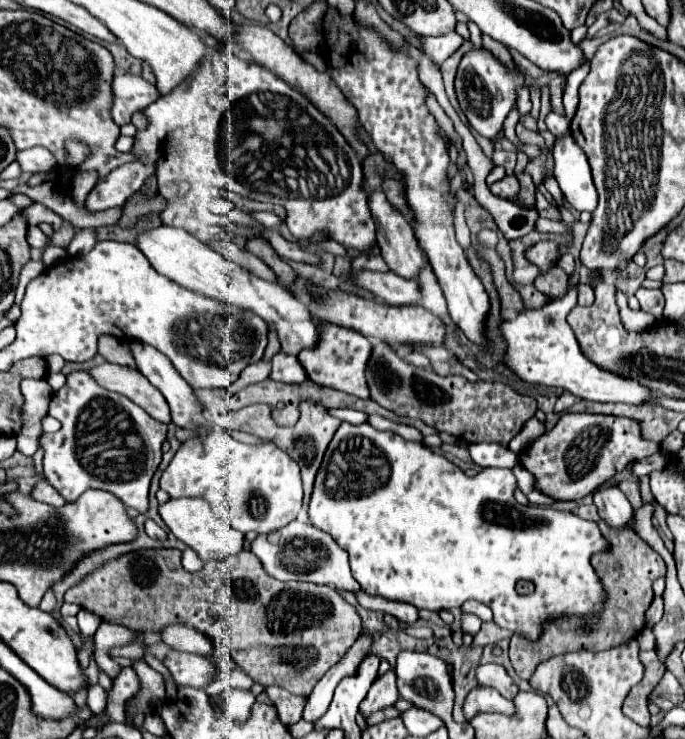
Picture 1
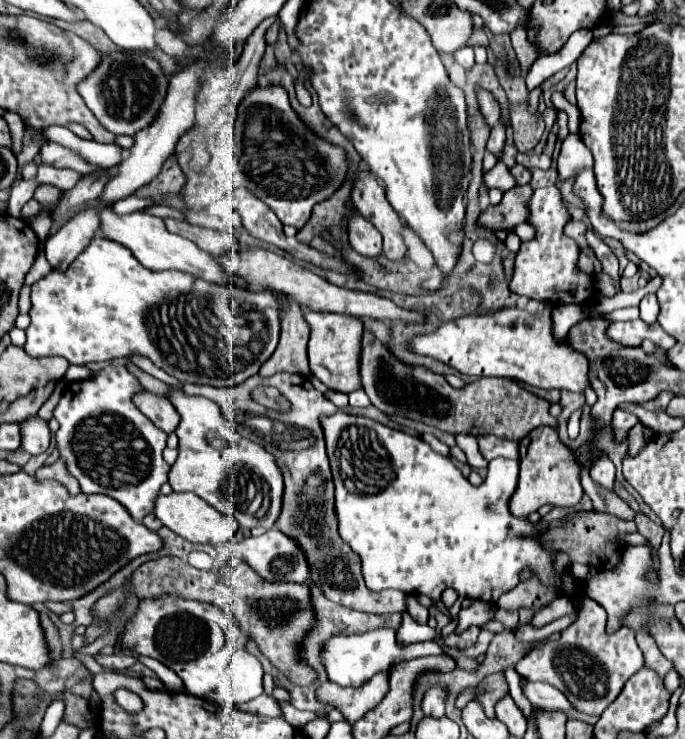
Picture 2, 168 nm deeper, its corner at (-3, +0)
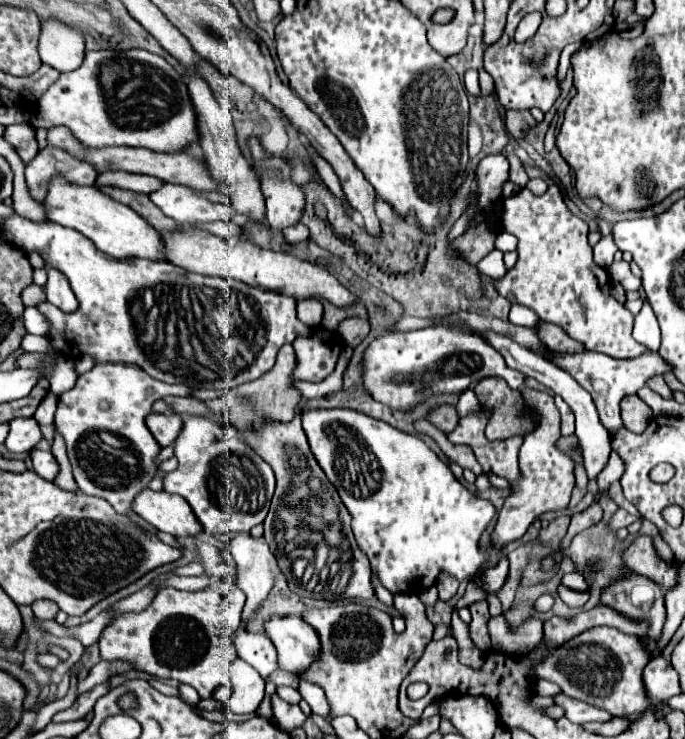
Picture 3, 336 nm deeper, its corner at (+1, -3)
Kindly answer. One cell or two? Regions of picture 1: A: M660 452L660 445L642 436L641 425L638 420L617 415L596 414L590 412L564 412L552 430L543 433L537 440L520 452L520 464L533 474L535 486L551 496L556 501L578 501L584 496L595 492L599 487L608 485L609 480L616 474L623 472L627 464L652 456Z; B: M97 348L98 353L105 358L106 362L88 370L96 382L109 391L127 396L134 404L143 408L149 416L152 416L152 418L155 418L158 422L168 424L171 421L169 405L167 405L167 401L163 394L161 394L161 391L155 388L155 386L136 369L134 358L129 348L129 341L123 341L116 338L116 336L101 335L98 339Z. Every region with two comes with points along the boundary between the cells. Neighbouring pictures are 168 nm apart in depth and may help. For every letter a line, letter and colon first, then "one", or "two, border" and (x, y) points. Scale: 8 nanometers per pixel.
A: one
B: two, border (106, 361), (129, 365), (135, 368)

